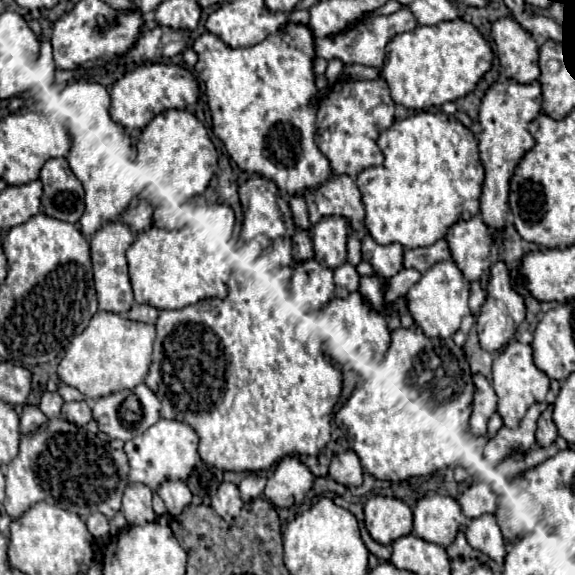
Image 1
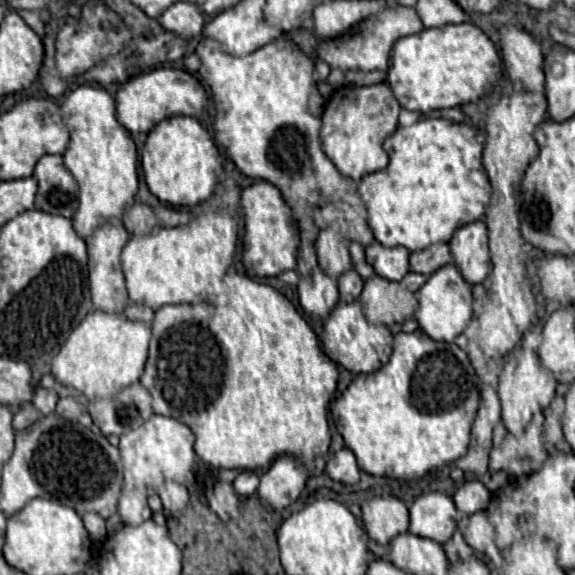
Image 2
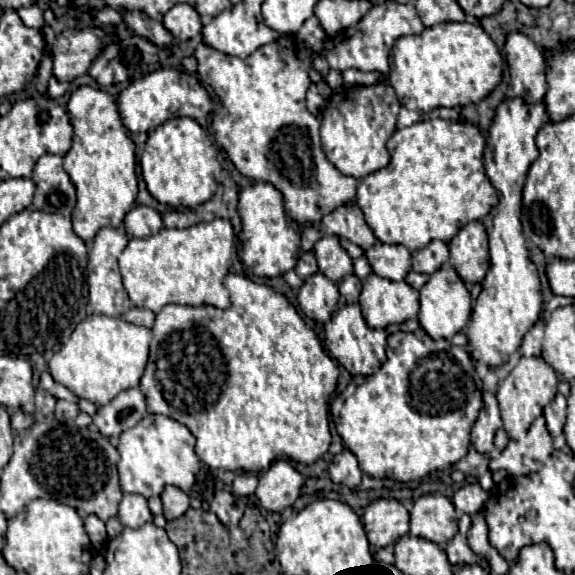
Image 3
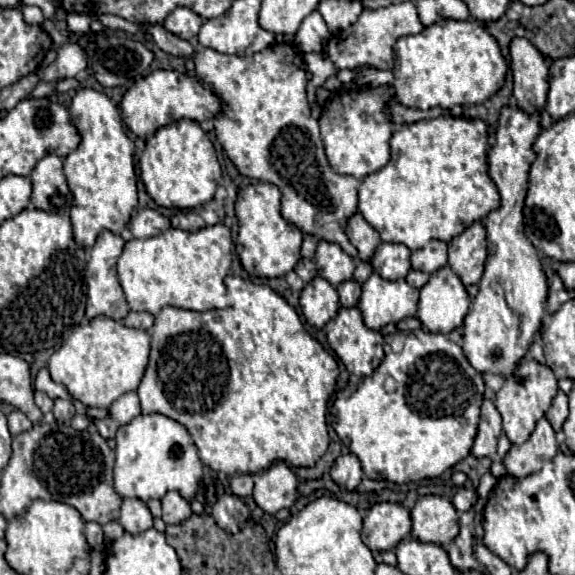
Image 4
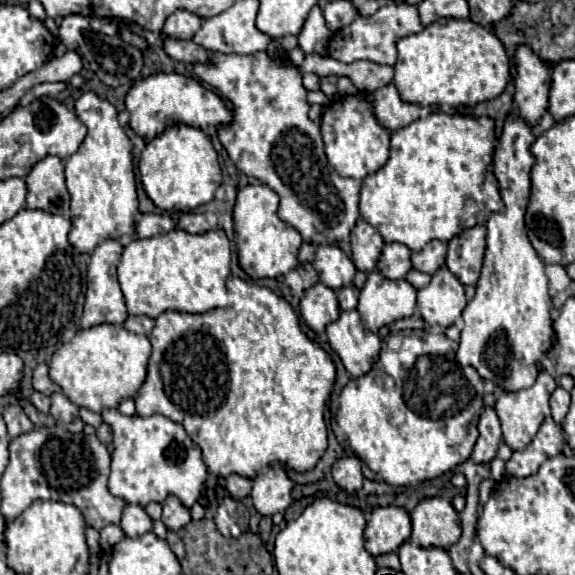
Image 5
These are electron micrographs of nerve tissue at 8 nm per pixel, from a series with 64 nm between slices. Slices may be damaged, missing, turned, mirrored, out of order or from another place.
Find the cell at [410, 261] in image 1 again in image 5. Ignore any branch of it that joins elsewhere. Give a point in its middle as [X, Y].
[431, 260]

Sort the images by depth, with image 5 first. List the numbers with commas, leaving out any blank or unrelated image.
5, 4, 3, 2, 1

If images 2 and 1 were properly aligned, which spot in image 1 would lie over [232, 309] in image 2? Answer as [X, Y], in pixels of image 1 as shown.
[236, 313]

